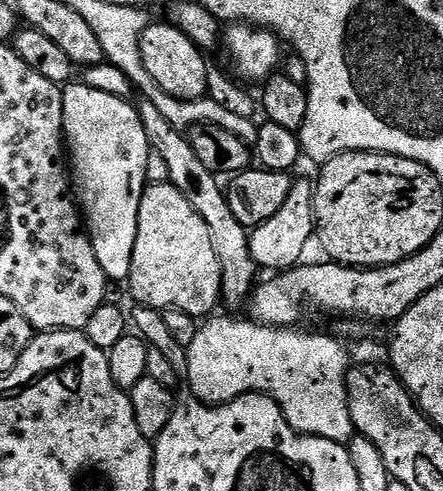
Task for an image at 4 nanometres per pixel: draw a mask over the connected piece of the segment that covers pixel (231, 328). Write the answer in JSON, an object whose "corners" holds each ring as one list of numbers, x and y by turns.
{"corners":[[226,315,230,317,211,316,209,319,203,320,199,324,196,331,196,339,192,339,192,343,186,349,186,368,184,370,184,381,190,384,189,392,198,401,202,401,206,405,227,405,229,401,235,401,237,397,245,397,248,393,261,393,267,397,272,397,274,402,282,409,282,414,286,417,286,422,292,426,300,435,307,437,326,437,330,441,339,443,349,442,350,438,355,436,356,430,352,423,352,415,348,411,348,403,346,402,346,374,351,368,352,362,346,354,346,349,334,337,321,337,318,333,301,333,298,327,279,327,277,325,260,325,253,319,245,319,246,321,237,321,237,316]]}

